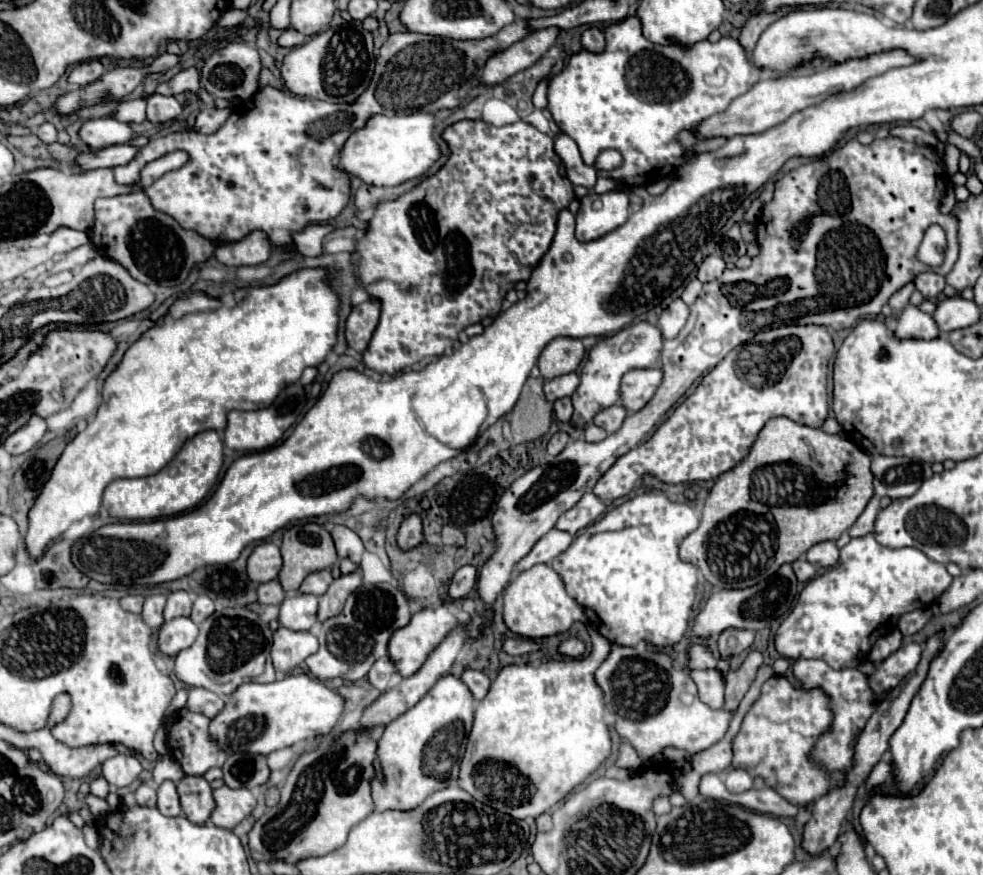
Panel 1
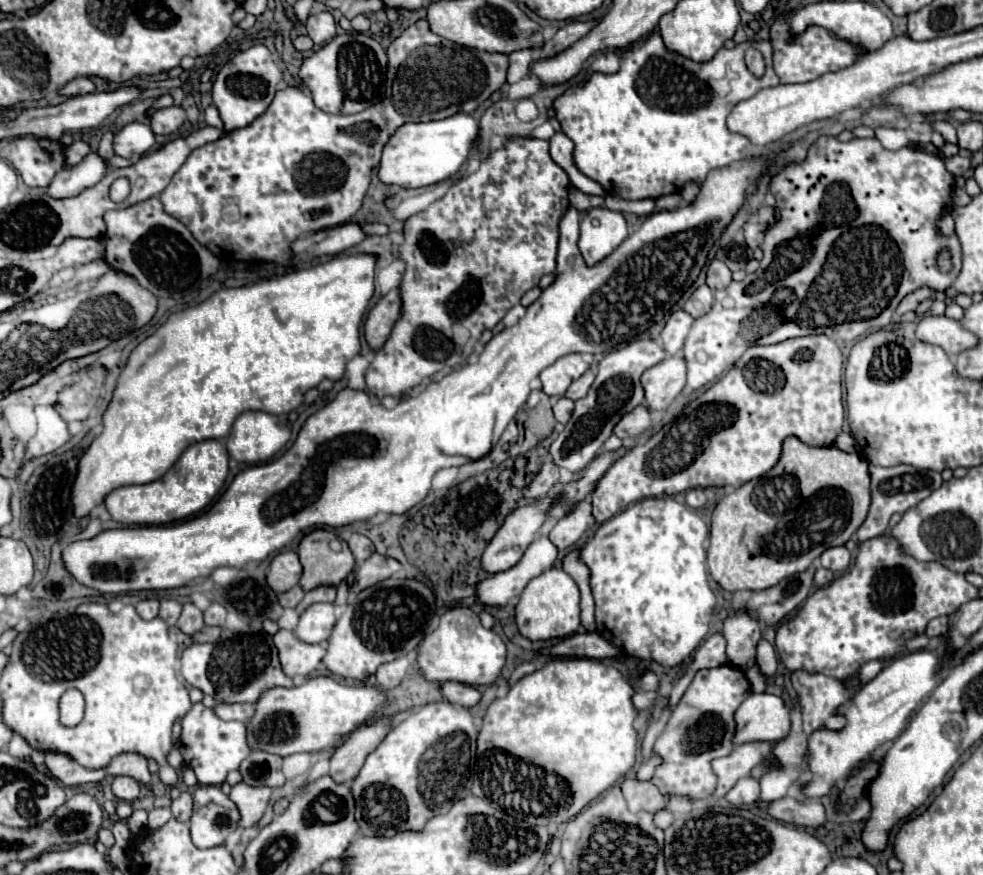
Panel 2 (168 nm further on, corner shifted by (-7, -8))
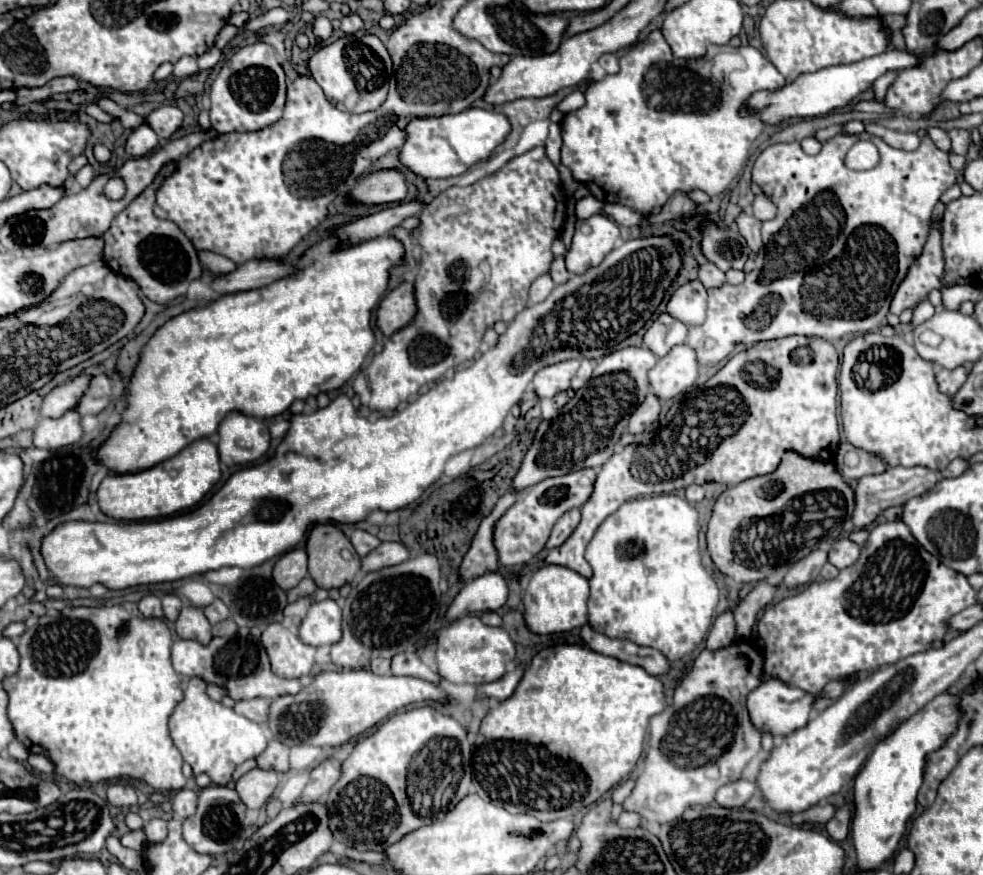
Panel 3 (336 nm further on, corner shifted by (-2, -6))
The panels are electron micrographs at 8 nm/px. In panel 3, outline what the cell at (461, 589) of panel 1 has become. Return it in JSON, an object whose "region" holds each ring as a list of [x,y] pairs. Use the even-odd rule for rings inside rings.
{"region":[[[581,468],[559,478],[547,478],[523,492],[495,526],[495,548],[499,552],[499,562],[503,566],[523,566],[531,558],[535,558],[545,548],[551,536],[551,528],[559,520],[559,516],[563,516],[571,508],[581,508],[589,500],[595,476],[597,472],[593,468]]]}

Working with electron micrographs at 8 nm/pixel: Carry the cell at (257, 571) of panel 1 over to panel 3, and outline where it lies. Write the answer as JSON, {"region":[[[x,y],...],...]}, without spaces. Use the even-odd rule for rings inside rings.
{"region":[[[299,548],[283,554],[273,568],[273,580],[283,590],[295,588],[305,576],[307,576],[307,552]]]}

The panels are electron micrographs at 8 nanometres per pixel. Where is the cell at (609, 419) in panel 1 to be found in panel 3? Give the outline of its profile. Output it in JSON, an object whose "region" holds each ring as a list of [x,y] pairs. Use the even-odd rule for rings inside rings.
{"region":[[[649,392],[645,402],[633,412],[633,416],[629,420],[629,430],[633,434],[641,434],[647,426],[651,426],[657,420],[659,412],[661,412],[661,402],[653,392]]]}

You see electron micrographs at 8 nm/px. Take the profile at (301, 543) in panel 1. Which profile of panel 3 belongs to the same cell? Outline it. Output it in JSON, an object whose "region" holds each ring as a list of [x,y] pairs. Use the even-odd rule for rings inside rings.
{"region":[[[317,524],[307,538],[309,574],[319,588],[341,588],[355,580],[361,560],[353,554],[351,560],[341,556],[343,548],[353,548],[349,538],[335,524]]]}

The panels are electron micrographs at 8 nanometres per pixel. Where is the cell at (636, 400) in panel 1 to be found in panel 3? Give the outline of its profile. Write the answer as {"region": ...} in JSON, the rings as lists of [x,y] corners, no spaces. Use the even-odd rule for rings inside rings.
{"region":[[[685,344],[671,348],[671,352],[649,370],[649,382],[653,394],[657,394],[661,400],[669,400],[689,390],[695,384],[697,376],[699,376],[699,362],[695,350]]]}

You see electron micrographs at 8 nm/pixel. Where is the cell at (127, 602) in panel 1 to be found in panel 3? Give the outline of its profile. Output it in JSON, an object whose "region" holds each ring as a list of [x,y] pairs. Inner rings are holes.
{"region":[[[153,594],[141,598],[139,602],[139,610],[143,616],[155,616],[155,618],[163,618],[163,610],[161,610],[161,600]]]}

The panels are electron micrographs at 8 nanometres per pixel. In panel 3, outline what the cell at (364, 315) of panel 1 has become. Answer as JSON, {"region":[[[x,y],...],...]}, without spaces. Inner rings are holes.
{"region":[[[403,282],[401,286],[391,290],[383,298],[383,302],[377,310],[377,326],[381,328],[381,332],[387,338],[393,332],[411,324],[411,320],[415,318],[417,308],[415,308],[415,290],[413,288],[415,288],[413,282]]]}

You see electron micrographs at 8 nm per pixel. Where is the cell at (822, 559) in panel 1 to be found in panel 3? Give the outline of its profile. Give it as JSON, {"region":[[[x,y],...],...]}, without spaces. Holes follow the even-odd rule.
{"region":[[[841,538],[833,542],[831,552],[829,552],[829,562],[841,570],[855,564],[855,560],[859,558],[859,552],[861,552],[859,544],[851,542],[849,538]]]}

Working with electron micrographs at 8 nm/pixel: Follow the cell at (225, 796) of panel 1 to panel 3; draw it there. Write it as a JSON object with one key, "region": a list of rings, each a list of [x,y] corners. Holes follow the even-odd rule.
{"region":[[[253,768],[237,780],[235,790],[239,792],[239,798],[247,808],[261,808],[277,788],[277,776],[277,772]]]}

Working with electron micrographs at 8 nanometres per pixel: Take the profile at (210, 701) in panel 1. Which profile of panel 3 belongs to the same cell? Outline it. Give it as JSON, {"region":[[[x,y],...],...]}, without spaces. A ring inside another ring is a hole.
{"region":[[[255,698],[255,700],[239,700],[235,704],[235,712],[247,716],[253,722],[267,722],[267,712],[269,712],[269,700]]]}

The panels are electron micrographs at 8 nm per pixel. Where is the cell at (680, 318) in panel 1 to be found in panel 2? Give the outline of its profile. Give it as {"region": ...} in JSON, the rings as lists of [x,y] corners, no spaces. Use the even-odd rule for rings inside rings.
{"region":[[[678,310],[678,312],[674,312],[668,318],[668,322],[666,322],[660,338],[662,338],[664,350],[670,356],[674,356],[674,354],[678,354],[682,350],[682,344],[684,344],[686,336],[688,336],[688,330],[690,330],[692,322],[694,322],[694,318],[688,312],[684,312],[684,310]]]}

